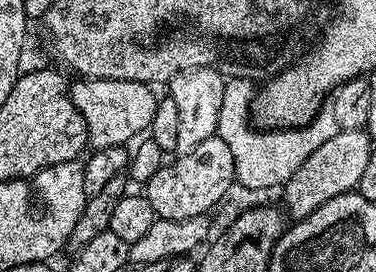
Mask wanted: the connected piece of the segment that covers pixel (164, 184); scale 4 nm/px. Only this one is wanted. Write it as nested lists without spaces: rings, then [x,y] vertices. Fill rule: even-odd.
[[[215,136],[192,148],[192,152],[178,154],[175,159],[175,162],[167,161],[144,185],[144,193],[155,215],[168,220],[188,220],[192,216],[209,215],[210,209],[236,182],[234,161],[228,144]]]

